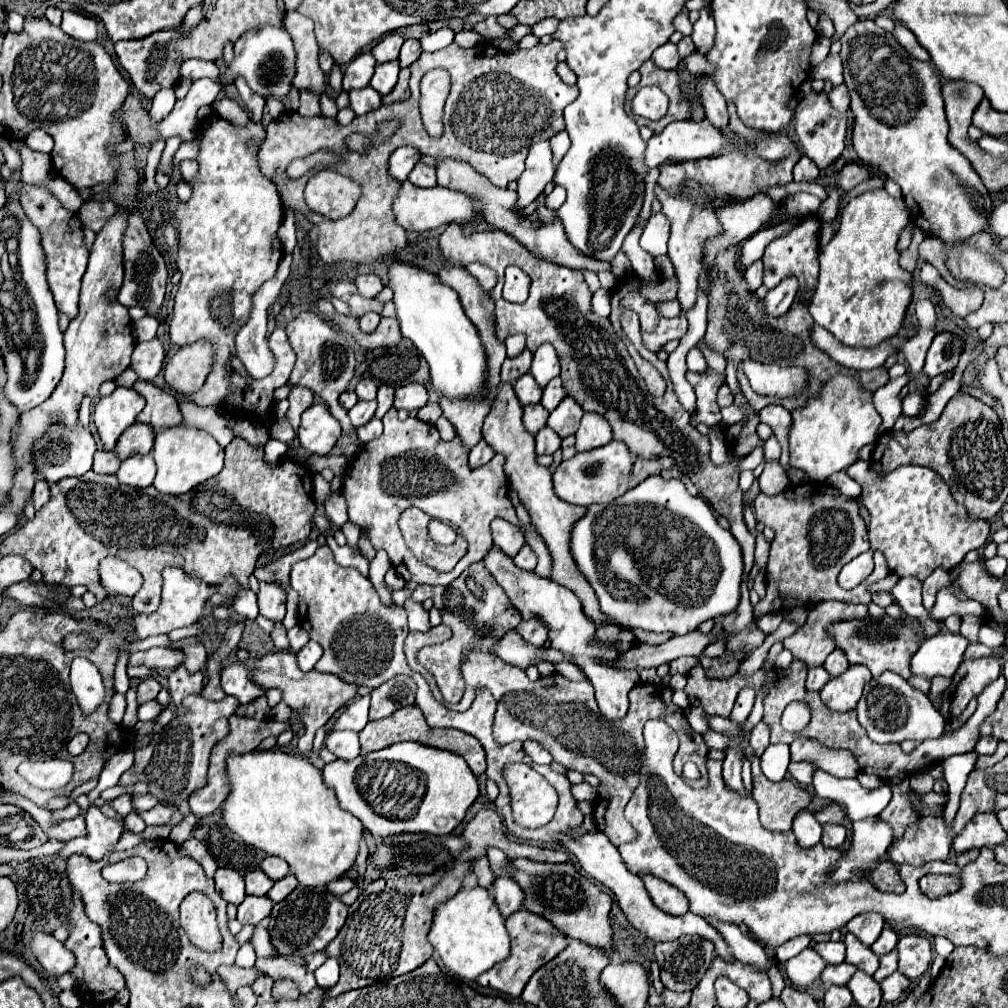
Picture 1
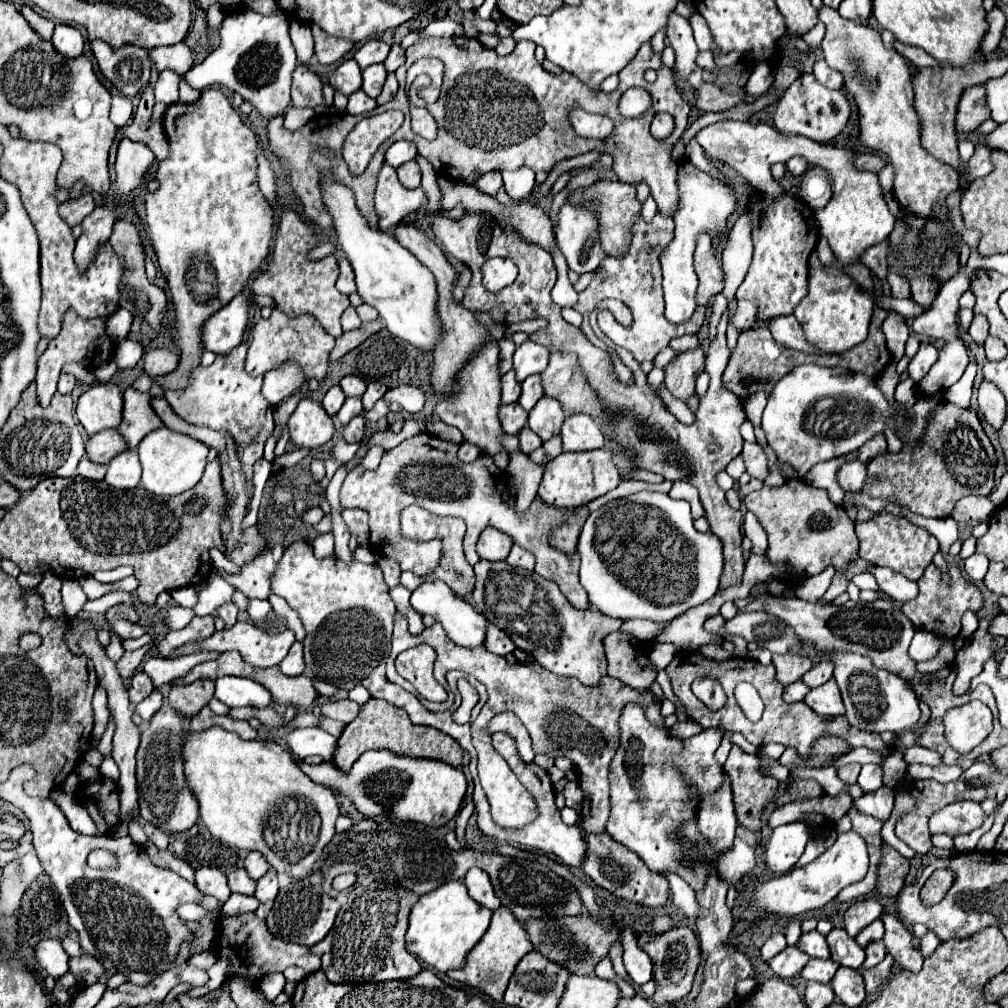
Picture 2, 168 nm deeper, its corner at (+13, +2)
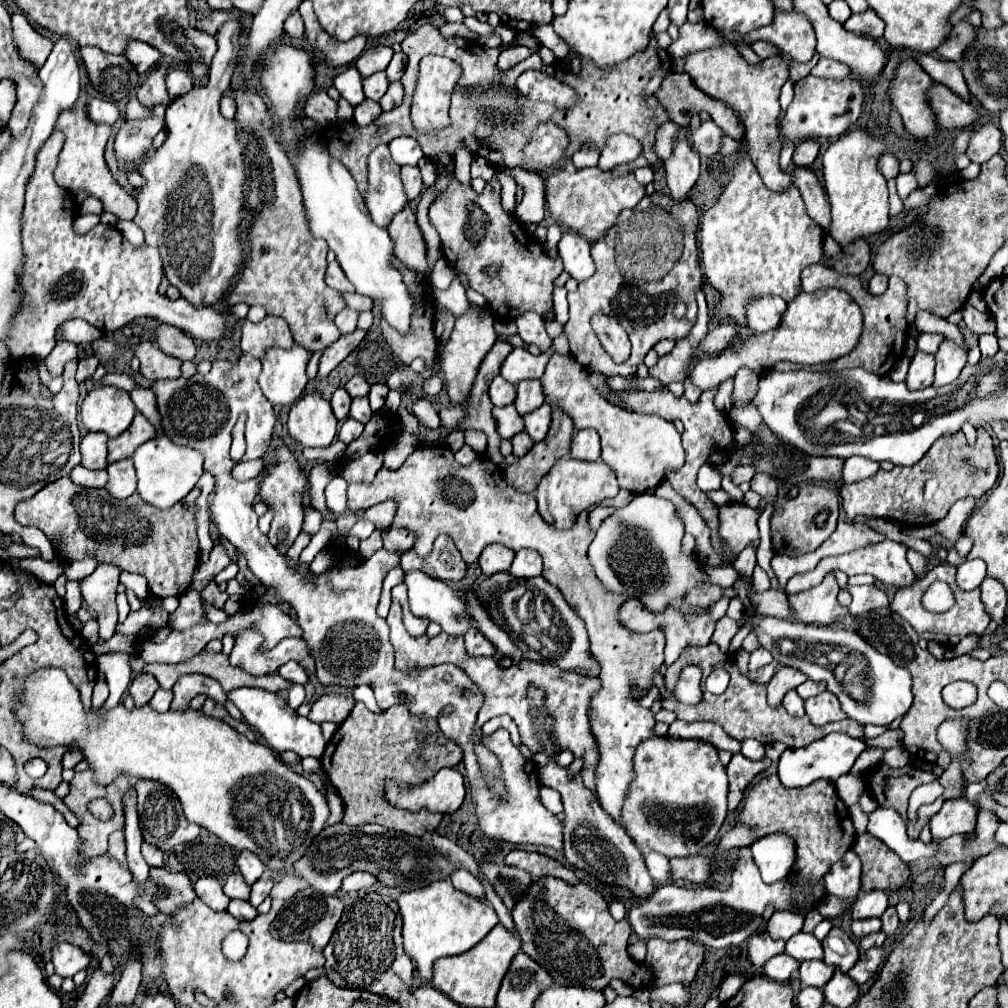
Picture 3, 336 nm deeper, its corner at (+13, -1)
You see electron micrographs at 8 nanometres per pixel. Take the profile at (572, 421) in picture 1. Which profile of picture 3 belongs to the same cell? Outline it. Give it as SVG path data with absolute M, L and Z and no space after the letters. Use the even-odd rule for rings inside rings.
M543 404L541 408L537 408L537 410L523 416L525 430L527 430L527 434L533 442L543 440L543 436L547 434L547 428L551 424L551 412L553 412L553 408L549 404Z

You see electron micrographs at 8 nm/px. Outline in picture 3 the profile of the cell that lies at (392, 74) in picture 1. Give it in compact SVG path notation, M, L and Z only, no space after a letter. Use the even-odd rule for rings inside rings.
M375 72L373 76L363 78L363 88L365 88L365 96L369 100L381 100L389 88L389 80L387 80L385 72Z

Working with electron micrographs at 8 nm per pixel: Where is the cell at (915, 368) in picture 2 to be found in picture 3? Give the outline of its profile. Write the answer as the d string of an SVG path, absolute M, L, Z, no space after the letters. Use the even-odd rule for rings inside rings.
M917 352L911 360L909 372L907 372L907 388L909 390L919 390L927 388L933 384L933 370L935 370L935 358L925 352Z

